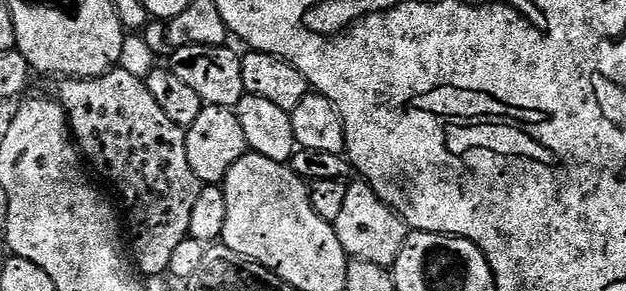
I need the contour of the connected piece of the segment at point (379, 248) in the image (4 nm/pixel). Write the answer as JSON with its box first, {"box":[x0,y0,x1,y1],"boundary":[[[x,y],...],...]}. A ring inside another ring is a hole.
{"box":[334,180,410,268],"boundary":[[[356,180],[356,183],[353,181],[349,185],[346,192],[346,204],[342,204],[342,212],[334,225],[338,240],[349,259],[370,260],[370,264],[389,268],[395,267],[410,233],[404,219],[396,211],[391,210],[363,180]]]}

